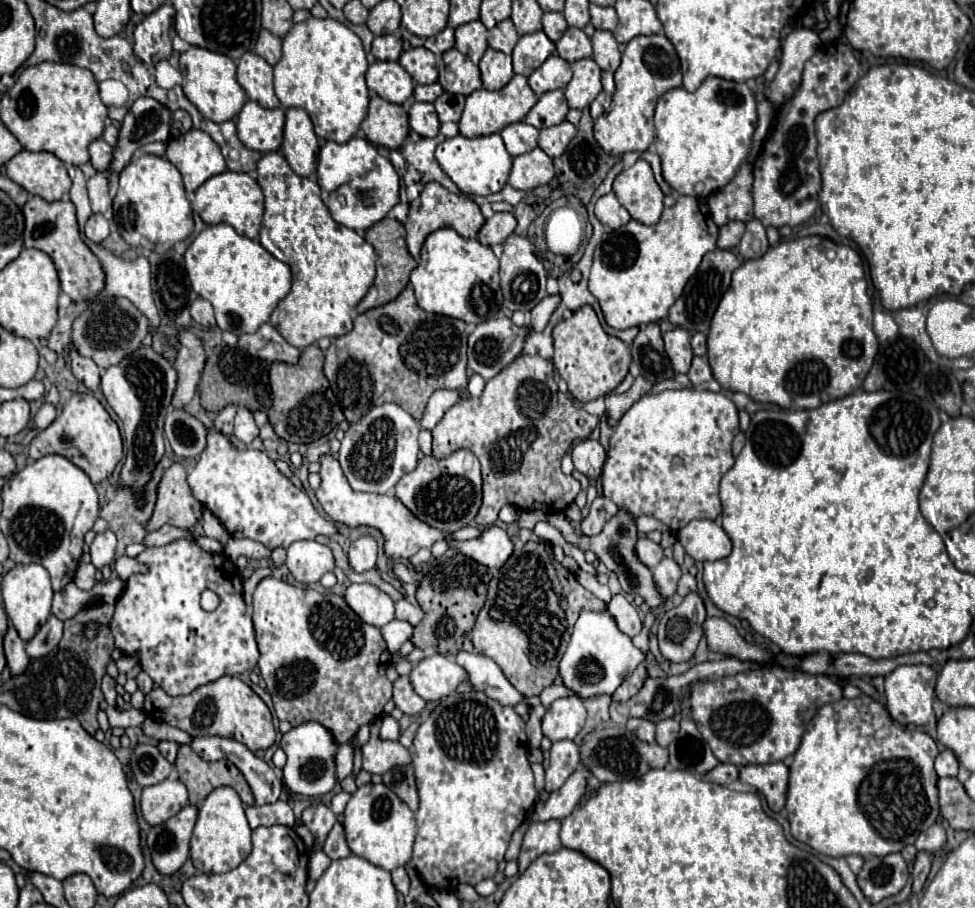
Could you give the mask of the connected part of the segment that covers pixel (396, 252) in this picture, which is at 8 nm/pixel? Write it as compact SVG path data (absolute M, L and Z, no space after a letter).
M385 218L381 222L377 222L375 226L371 226L367 230L367 236L365 240L375 248L377 252L377 276L375 276L375 282L373 282L373 288L377 290L377 300L361 300L359 306L357 306L357 312L363 314L371 308L377 308L377 306L383 306L387 302L391 302L393 298L397 298L401 294L401 290L409 284L409 274L413 272L413 268L417 268L417 260L409 254L407 246L405 246L405 228L401 222L397 220L391 220L391 218Z

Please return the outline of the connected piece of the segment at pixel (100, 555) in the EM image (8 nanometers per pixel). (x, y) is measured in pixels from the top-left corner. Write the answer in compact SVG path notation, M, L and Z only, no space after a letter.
M105 530L95 536L91 544L91 562L95 568L103 568L105 564L111 564L115 558L115 546L117 538L111 530Z

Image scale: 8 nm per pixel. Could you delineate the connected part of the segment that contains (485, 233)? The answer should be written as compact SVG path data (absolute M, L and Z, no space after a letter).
M497 212L489 220L485 220L483 228L479 230L479 242L485 246L501 244L509 234L513 234L517 220L509 212Z

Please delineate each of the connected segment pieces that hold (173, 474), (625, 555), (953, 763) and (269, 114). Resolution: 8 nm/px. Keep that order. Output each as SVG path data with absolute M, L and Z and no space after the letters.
M173 462L171 468L161 478L157 490L157 504L147 524L147 530L159 530L163 524L193 530L193 526L197 524L195 518L197 504L199 502L193 498L191 488L187 484L187 470L183 468L183 464Z
M619 508L619 512L615 516L611 516L607 520L607 524L603 526L603 530L597 534L597 536L583 536L583 534L577 534L575 528L571 526L571 522L567 520L567 516L563 512L553 512L547 516L547 522L557 528L561 532L561 536L565 538L567 544L571 546L577 546L581 548L583 552L591 550L599 562L603 562L607 566L607 570L615 572L621 588L623 588L623 594L629 594L629 596L641 596L643 602L651 608L651 610L657 610L665 604L665 598L659 594L659 588L653 580L653 572L649 566L641 564L637 554L635 554L635 544L637 544L637 524L635 524L635 516L631 516L625 508Z
M943 750L939 752L937 760L935 760L935 772L939 776L957 776L959 770L959 760L951 750Z
M249 100L239 112L237 134L239 140L257 152L275 152L283 142L283 108L263 108L261 104Z

